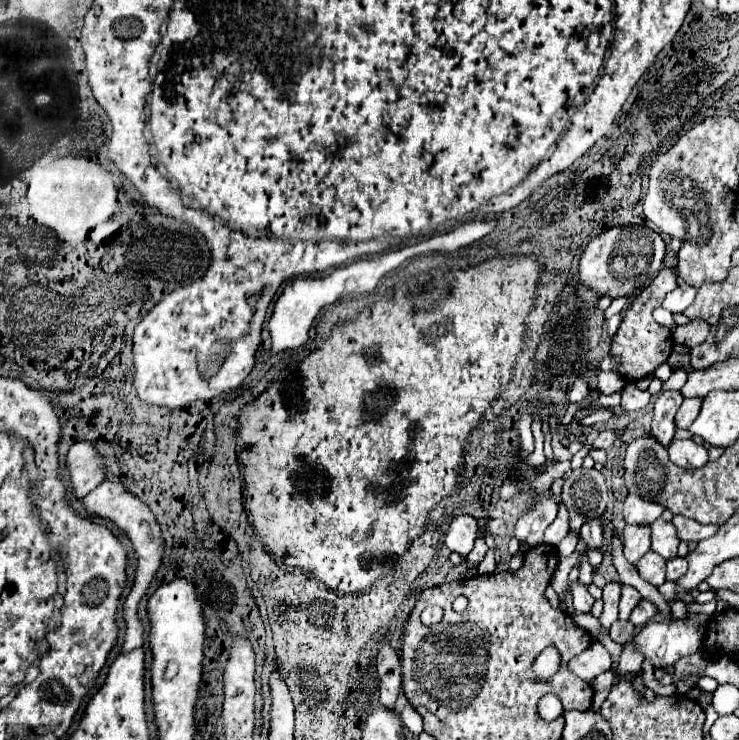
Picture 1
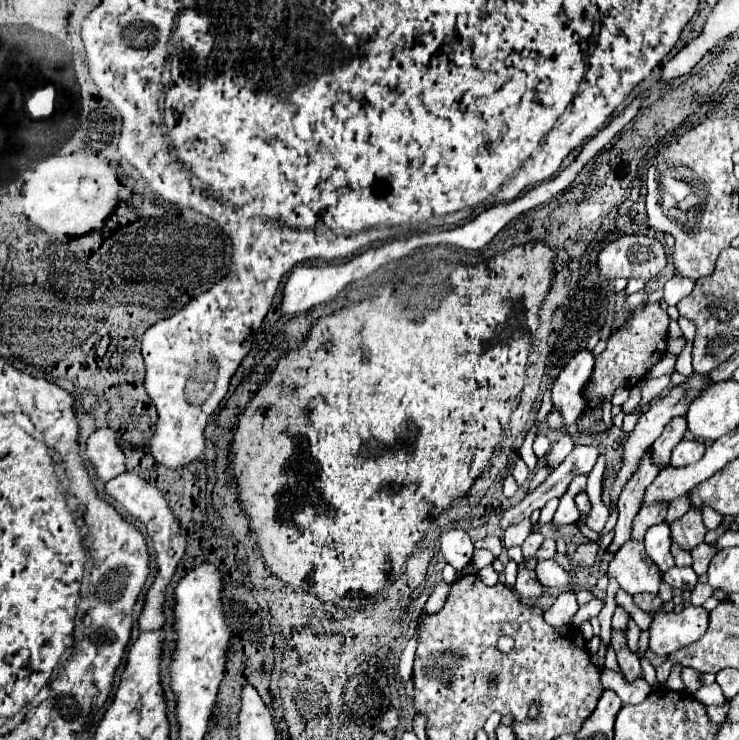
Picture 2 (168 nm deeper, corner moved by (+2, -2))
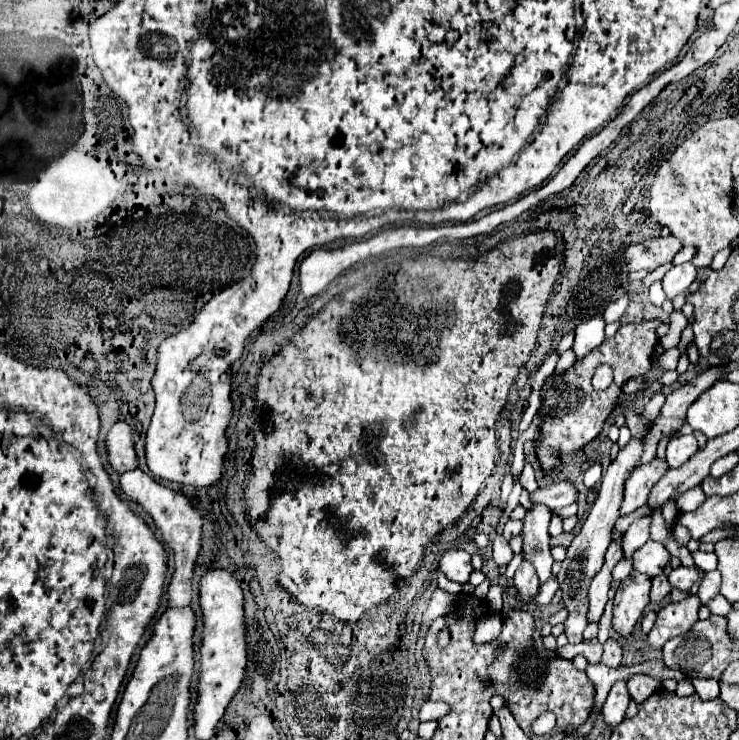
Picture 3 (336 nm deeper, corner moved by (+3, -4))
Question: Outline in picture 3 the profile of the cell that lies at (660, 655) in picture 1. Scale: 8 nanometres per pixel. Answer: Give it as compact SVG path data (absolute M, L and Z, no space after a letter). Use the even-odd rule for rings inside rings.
M688 595L678 603L668 603L658 611L658 619L652 631L648 633L648 641L656 649L662 649L662 645L668 639L686 633L698 621L698 609L700 609L698 595Z

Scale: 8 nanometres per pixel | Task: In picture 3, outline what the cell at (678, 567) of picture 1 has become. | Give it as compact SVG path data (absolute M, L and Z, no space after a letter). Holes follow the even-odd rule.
M680 565L678 569L672 569L668 575L672 587L680 589L680 591L690 591L690 587L700 579L700 569L698 567L684 567Z

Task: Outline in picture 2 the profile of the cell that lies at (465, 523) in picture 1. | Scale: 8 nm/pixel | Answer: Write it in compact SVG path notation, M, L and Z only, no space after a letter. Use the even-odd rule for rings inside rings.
M451 527L443 537L441 537L441 553L447 563L451 563L457 571L463 569L473 555L473 541L465 529Z

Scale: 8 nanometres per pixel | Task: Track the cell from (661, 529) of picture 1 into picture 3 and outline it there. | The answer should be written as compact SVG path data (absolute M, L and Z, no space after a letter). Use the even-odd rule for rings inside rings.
M648 539L640 549L634 551L632 565L636 571L640 571L652 579L664 571L668 559L670 559L670 553L666 551L666 547L658 541Z

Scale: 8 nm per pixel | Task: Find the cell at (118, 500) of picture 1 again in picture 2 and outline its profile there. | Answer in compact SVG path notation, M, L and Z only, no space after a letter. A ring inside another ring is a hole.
M121 473L115 479L105 483L105 491L123 505L123 509L127 513L131 513L137 521L141 521L147 529L147 535L153 539L155 543L155 563L157 563L157 575L153 585L149 587L149 591L165 591L169 579L175 573L177 563L181 561L183 553L185 553L185 539L181 535L179 529L179 521L175 519L175 515L171 513L171 509L167 507L167 501L163 499L163 495L159 493L159 489L155 485L149 485L147 481L143 481L141 477L133 475L133 473Z

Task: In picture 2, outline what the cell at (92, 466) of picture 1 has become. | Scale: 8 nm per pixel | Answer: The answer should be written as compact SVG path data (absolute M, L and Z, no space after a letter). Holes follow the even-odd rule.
M107 427L97 429L87 439L85 453L101 483L107 483L109 479L113 479L125 471L125 461L123 461L123 453L115 441L115 431L111 431Z

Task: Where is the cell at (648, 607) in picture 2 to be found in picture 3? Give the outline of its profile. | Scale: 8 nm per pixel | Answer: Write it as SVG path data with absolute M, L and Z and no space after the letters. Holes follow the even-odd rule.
M660 573L658 577L652 579L652 591L650 591L650 601L652 603L662 603L662 599L670 593L670 583L668 583L668 577L666 573Z

